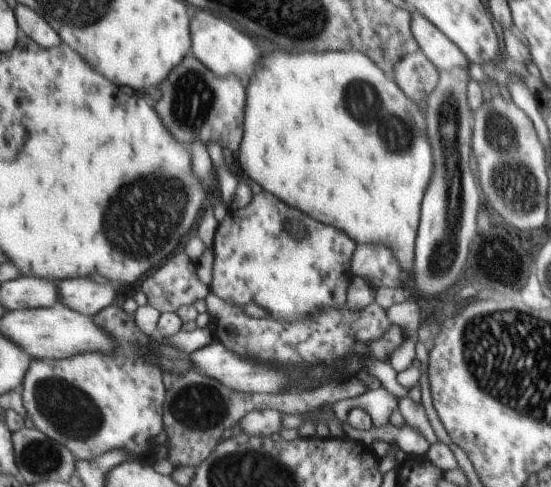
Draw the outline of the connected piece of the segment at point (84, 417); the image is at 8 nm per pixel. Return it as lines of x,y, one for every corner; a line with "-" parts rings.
109,304
98,311
92,321
110,334
113,344
110,352
81,352
60,360
35,358
29,362
25,381
21,388
22,402
35,427
52,440
70,449
79,460
90,460
106,451
123,448
144,459
153,451
147,441
164,430
162,405
166,396
162,369
147,356
139,353
155,338
146,336
136,324
134,313
128,313
123,306

